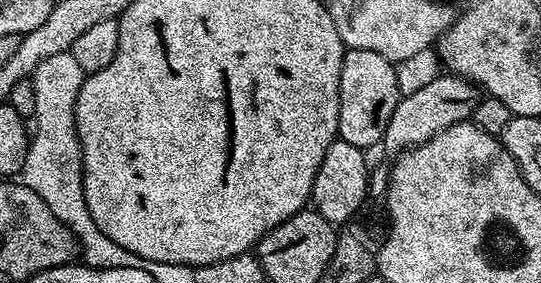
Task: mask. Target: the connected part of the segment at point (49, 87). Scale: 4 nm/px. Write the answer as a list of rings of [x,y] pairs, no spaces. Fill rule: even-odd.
[[[70,51],[43,60],[32,73],[34,132],[28,142],[28,165],[78,165],[82,168],[82,147],[78,143],[74,107],[85,76]]]

